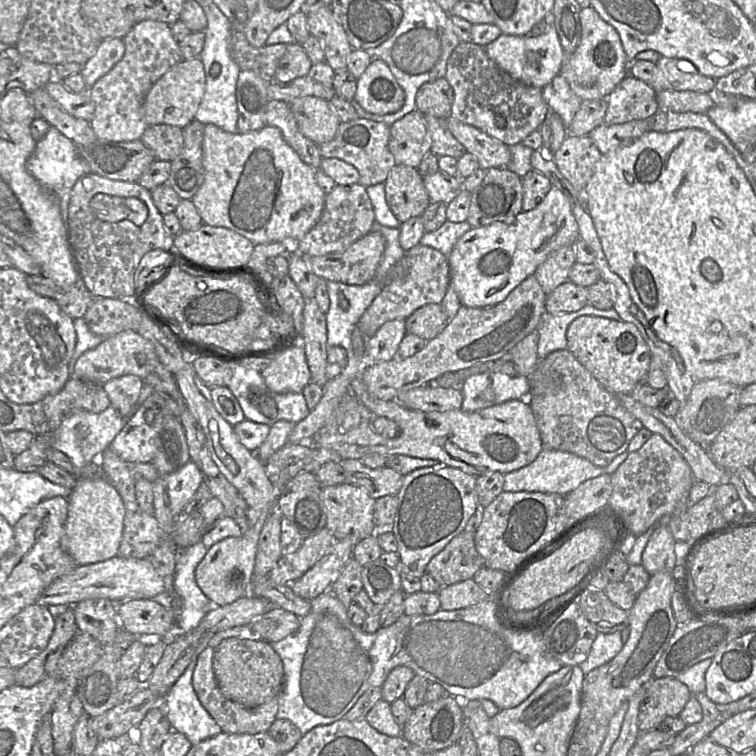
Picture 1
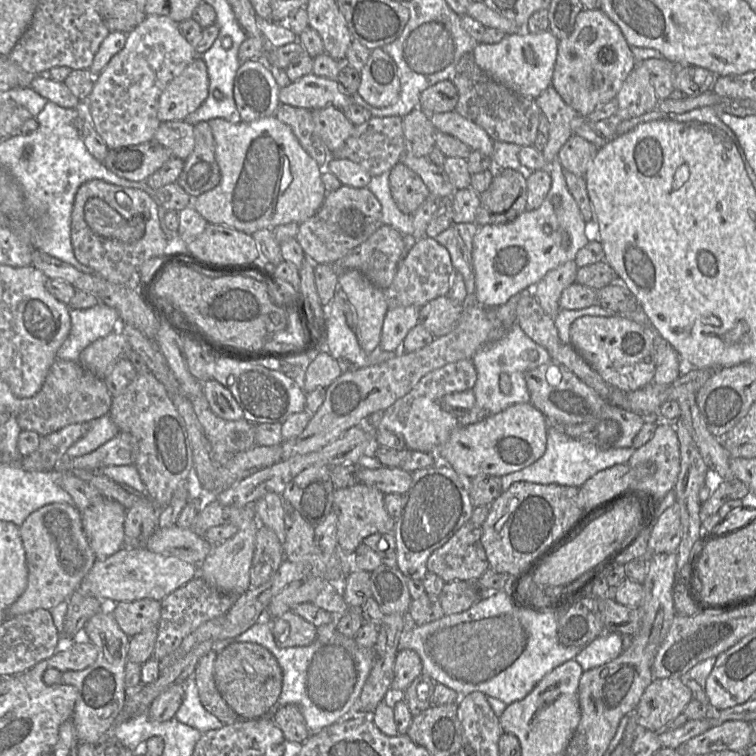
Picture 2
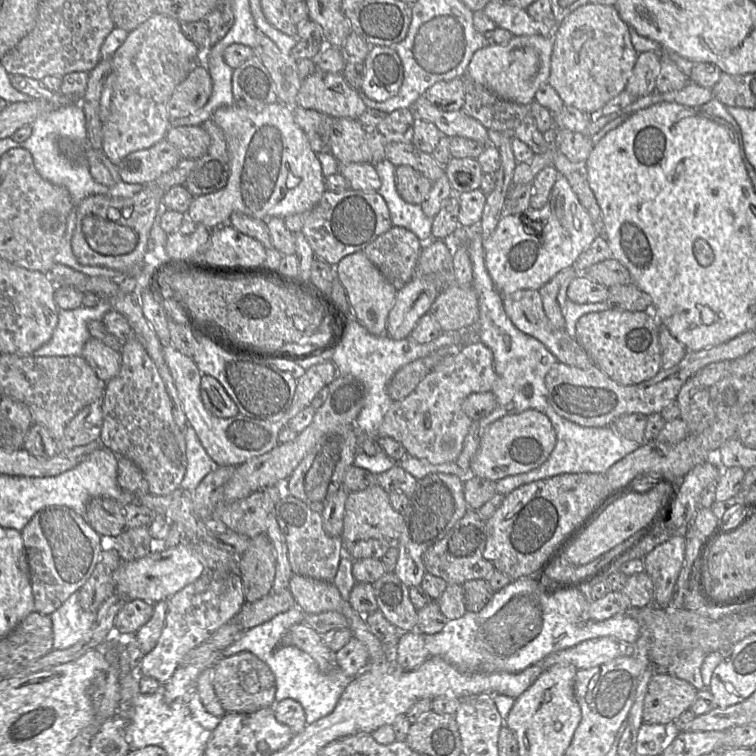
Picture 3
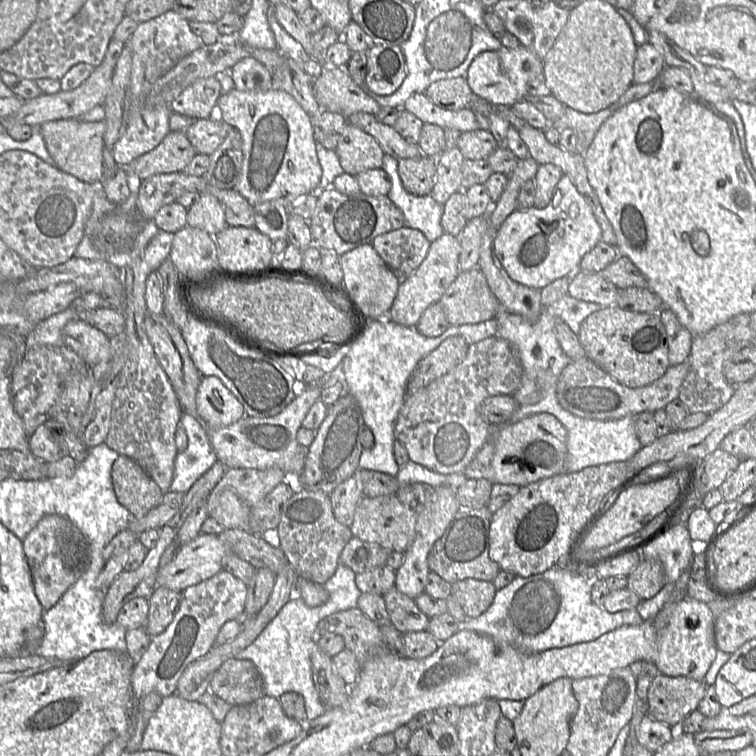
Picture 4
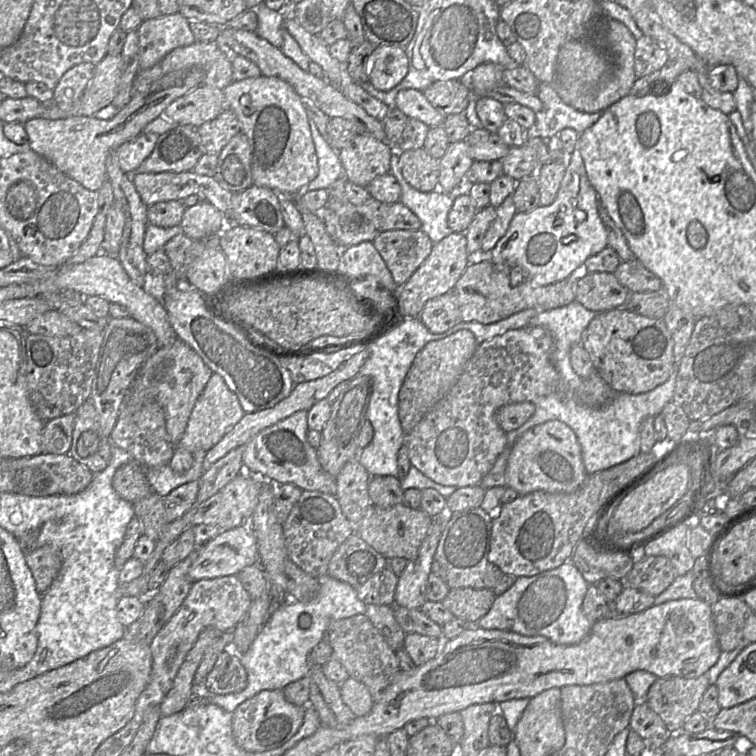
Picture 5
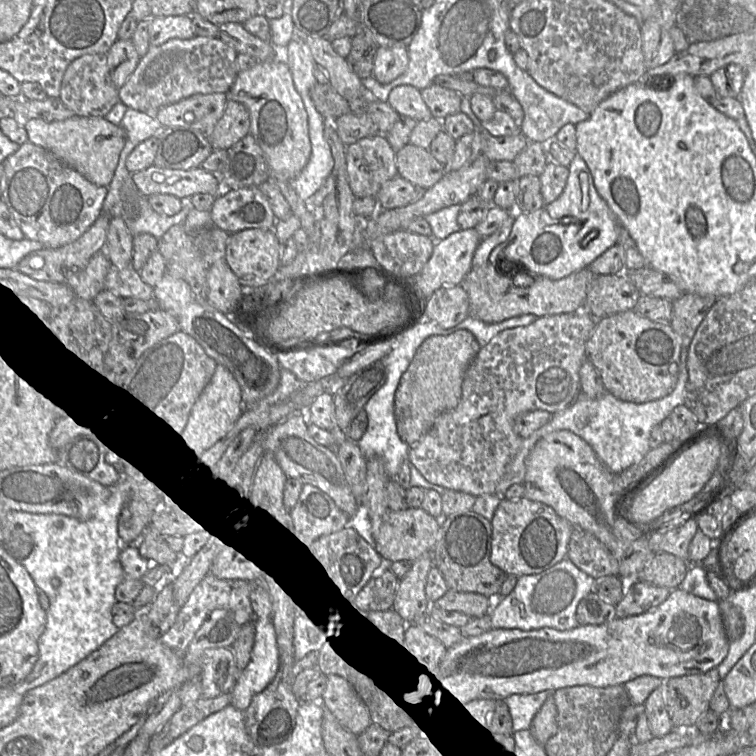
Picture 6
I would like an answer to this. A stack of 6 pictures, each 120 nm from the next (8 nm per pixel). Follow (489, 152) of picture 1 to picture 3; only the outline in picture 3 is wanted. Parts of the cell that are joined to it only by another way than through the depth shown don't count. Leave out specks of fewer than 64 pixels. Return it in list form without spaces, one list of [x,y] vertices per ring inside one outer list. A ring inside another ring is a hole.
[[[424,95],[415,102],[412,110],[415,116],[433,123],[439,129],[441,135],[460,136],[488,143],[487,129],[463,110],[442,111],[433,106]]]

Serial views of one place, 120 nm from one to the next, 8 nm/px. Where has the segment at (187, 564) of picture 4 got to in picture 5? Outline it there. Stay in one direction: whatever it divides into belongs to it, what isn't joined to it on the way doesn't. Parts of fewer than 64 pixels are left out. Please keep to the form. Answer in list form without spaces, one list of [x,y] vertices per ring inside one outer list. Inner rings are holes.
[[[249,524],[222,530],[216,537],[197,549],[197,558],[188,572],[192,583],[201,579],[237,575],[243,568],[259,563],[256,535]]]

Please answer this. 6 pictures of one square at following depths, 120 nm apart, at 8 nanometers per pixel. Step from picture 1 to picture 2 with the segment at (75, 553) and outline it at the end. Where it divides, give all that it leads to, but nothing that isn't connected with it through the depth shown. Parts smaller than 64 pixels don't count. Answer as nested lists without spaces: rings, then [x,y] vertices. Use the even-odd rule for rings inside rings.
[[[99,497],[87,509],[80,511],[84,532],[97,559],[107,558],[122,549],[126,511],[127,509],[119,502],[105,497]]]

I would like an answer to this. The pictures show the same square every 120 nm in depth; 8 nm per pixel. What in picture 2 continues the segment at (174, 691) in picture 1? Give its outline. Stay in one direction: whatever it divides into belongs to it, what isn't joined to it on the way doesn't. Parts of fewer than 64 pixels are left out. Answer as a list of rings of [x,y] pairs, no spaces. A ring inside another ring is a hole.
[[[191,674],[181,684],[184,686],[185,695],[175,718],[181,723],[199,730],[202,734],[222,728],[224,724],[203,707],[194,674]]]

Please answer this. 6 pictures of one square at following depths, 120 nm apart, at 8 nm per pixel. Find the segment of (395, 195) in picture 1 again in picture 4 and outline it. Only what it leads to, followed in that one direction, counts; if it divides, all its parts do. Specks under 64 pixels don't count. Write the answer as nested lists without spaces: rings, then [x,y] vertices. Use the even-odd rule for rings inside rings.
[[[420,155],[399,159],[398,174],[408,193],[415,196],[429,195],[436,180],[436,158]]]

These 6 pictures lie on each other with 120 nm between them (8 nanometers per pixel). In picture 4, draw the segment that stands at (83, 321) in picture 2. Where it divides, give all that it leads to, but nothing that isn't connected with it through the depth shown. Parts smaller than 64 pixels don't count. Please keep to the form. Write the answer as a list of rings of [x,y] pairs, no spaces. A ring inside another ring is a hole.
[[[69,307],[39,322],[36,327],[26,335],[27,349],[33,345],[65,346],[62,342],[63,328],[69,321],[74,319],[78,319],[78,317],[75,311]]]

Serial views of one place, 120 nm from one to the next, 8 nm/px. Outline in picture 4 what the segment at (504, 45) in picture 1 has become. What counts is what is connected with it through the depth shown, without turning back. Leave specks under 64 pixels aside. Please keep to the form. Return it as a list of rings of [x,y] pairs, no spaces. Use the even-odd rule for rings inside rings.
[[[523,45],[510,49],[501,47],[495,51],[484,51],[471,62],[465,79],[478,97],[493,105],[512,107],[527,94],[527,84],[538,74],[543,73],[543,60]]]

